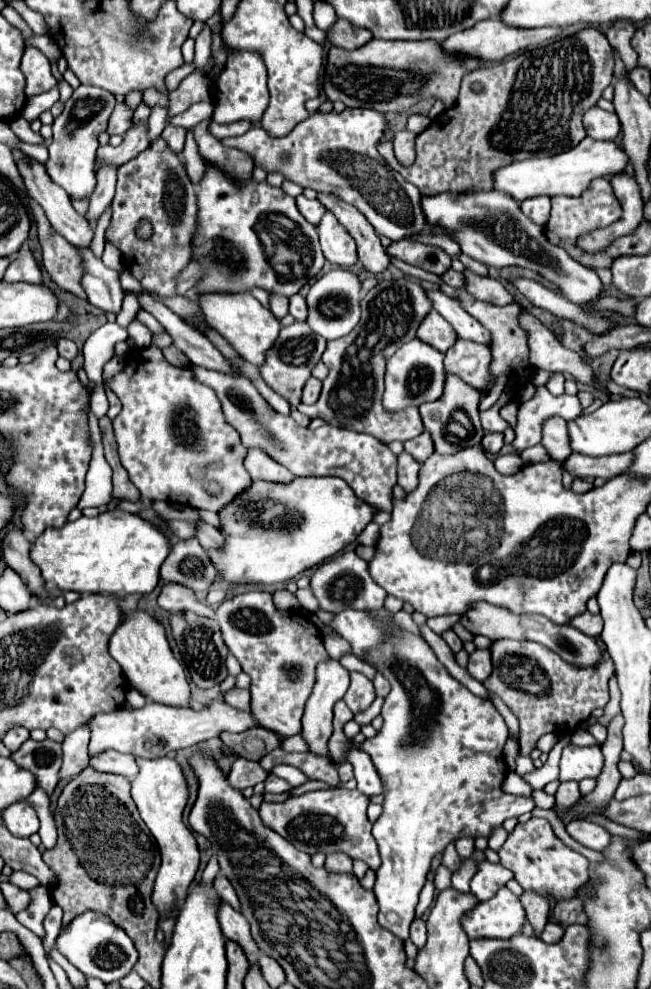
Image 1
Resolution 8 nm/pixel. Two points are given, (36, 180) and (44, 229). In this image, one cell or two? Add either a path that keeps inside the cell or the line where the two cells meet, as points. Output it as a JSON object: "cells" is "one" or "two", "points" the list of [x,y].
{"cells":"two","points":[[28,194],[43,207],[50,225],[52,225],[52,229]]}

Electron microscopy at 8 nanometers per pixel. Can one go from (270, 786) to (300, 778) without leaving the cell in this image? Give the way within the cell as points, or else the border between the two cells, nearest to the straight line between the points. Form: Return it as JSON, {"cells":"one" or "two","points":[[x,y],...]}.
{"cells":"two","points":[[270,774],[278,776],[278,778],[284,778],[284,780],[287,780],[291,784],[292,789]]}

